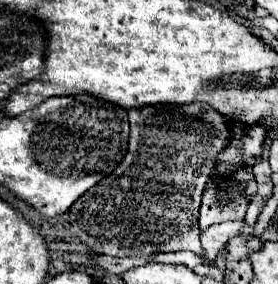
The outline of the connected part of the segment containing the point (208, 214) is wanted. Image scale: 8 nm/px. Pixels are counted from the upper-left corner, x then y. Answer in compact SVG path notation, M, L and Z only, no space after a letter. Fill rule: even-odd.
M248 164L236 166L228 176L212 176L202 196L198 218L200 230L204 232L206 228L228 220L242 220L256 190L258 184Z

